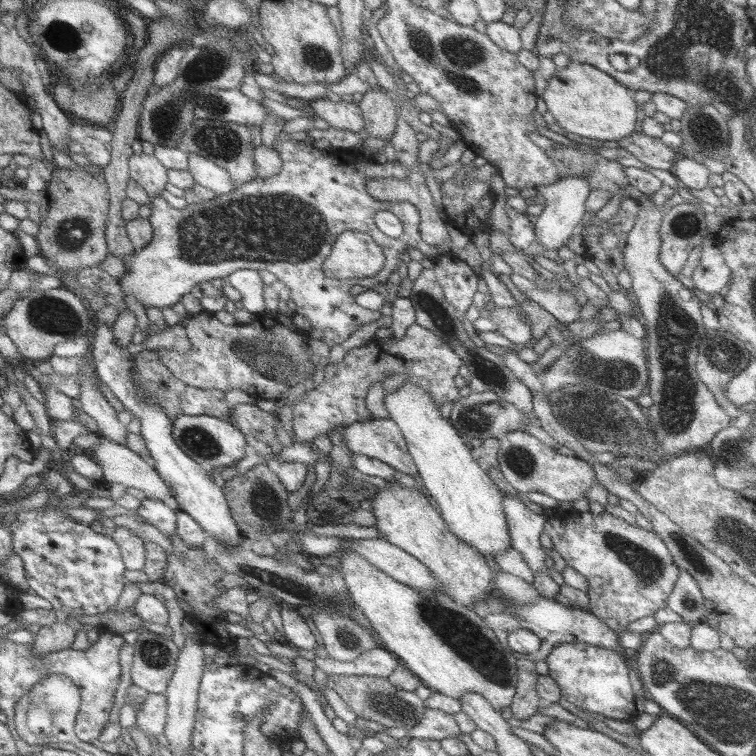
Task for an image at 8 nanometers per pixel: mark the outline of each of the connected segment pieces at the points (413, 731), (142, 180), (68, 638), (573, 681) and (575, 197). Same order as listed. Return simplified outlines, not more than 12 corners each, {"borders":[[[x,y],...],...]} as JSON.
{"borders":[[[427,708],[409,729],[422,740],[459,738],[453,715]],[[155,155],[131,158],[131,178],[152,199],[170,184],[170,169]],[[59,620],[35,636],[38,657],[74,646],[76,630]],[[562,643],[548,677],[580,710],[639,716],[618,652]],[[572,176],[534,188],[546,200],[533,224],[545,249],[578,230],[592,192]]]}

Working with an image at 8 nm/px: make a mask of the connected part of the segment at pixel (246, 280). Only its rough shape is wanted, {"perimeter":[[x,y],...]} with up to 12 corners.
{"perimeter":[[244,269],[228,278],[253,315],[267,311],[264,280]]}

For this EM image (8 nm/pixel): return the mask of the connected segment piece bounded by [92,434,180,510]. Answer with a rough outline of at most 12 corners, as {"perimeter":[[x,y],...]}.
{"perimeter":[[99,434],[92,448],[105,480],[178,510],[153,461]]}

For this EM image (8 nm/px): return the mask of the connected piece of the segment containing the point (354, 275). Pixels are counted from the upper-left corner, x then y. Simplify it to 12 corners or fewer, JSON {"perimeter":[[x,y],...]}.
{"perimeter":[[347,230],[322,270],[330,278],[376,276],[382,249],[369,234]]}

